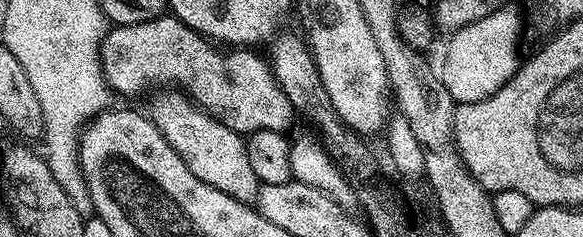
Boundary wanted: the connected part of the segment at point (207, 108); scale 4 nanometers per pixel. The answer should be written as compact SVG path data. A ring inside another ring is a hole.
M161 16L142 24L113 25L100 43L100 69L117 95L144 94L151 86L181 86L205 114L242 136L256 130L285 133L294 111L269 59L259 58L252 48L232 48L229 54L220 50L179 18Z

